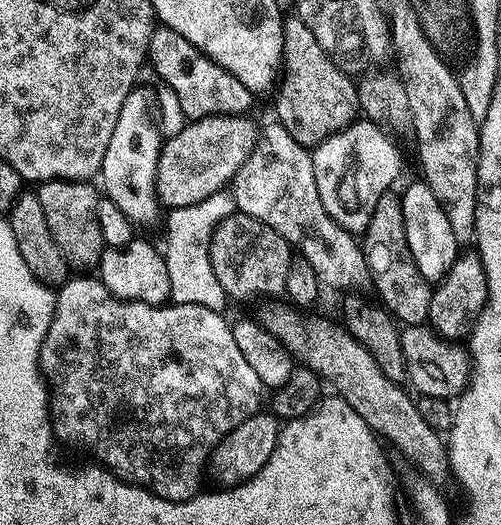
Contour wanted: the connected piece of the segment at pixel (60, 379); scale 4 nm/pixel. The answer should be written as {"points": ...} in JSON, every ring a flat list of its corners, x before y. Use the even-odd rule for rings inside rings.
{"points":[[77,275,70,276,69,280,64,285,56,290,57,307,53,322,43,343,41,344,41,372,45,374,45,380,51,388,51,416,53,418,53,431,58,438,61,437,65,441,78,441,81,445,86,445,91,452,94,453,96,460,104,464,105,468,109,469,116,477,122,477,124,481,129,481,132,485,141,485,145,489,151,490,155,495,159,495,168,501,189,501,198,493,202,492,203,485,201,485,201,476,207,473,207,466,210,464,213,456,213,449,226,437,231,431,235,431,235,427,239,427,239,423,243,423,251,415,255,415,261,408,261,392,263,386,259,375,255,375,255,370,249,364,247,359,243,359,243,354,239,352,239,347,235,343,235,335,233,334,233,326,227,320,224,321,222,314,215,310,208,310,207,307,195,305,177,305,174,303,166,303,160,305,148,305,147,303,139,303,138,301,124,301,119,299,111,291,107,291,107,287,96,276,93,277,77,277]]}

